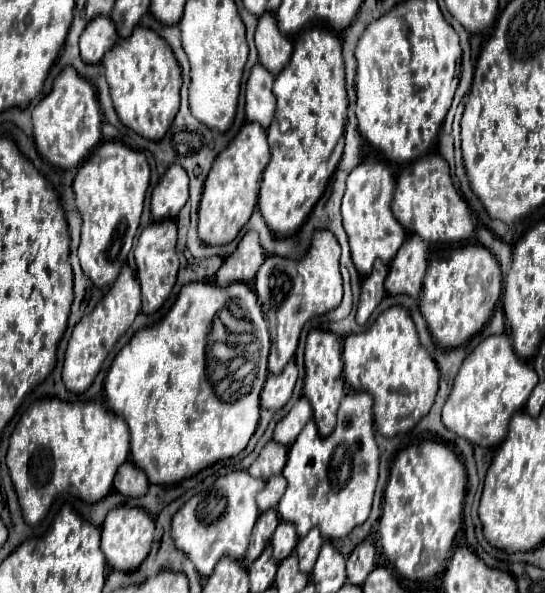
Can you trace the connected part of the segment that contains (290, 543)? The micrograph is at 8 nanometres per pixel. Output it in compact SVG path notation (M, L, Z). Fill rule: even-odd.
M282 521L278 525L278 531L274 531L270 543L272 543L272 549L274 549L274 559L284 561L296 549L296 543L298 543L298 535L294 531L294 525Z

